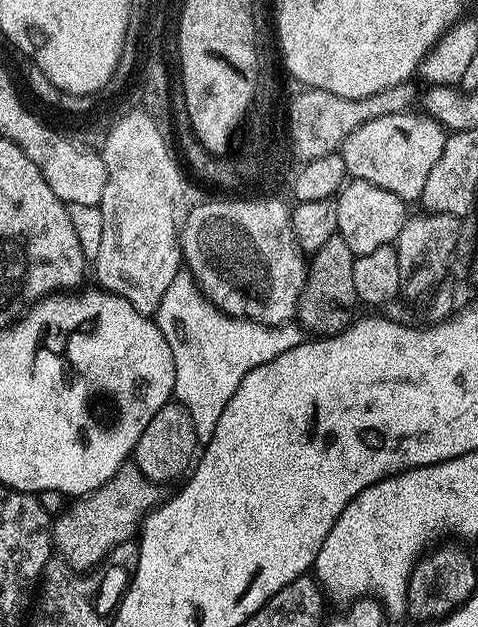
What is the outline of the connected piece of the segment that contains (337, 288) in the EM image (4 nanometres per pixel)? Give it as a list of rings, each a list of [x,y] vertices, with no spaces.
[[[340,235],[327,239],[327,243],[323,243],[323,247],[312,254],[308,264],[308,277],[295,316],[306,330],[309,328],[313,332],[310,334],[334,335],[345,329],[353,319],[353,308],[358,308],[359,305],[355,295],[353,258],[351,247],[347,247]]]

